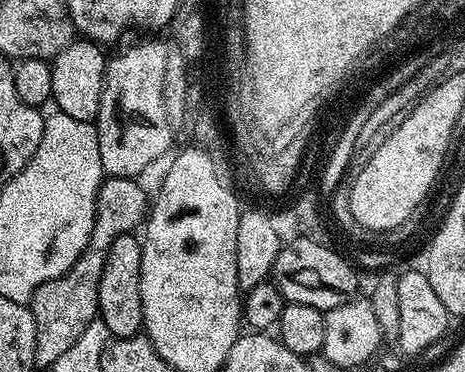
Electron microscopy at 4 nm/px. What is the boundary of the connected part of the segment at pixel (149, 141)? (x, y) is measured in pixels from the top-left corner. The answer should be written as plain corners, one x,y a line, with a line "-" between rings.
144,37
125,47
105,64
105,84
96,117
99,133
99,157
103,157
106,176
137,177
155,157
171,150
168,127
161,111
161,71
164,52
151,39

